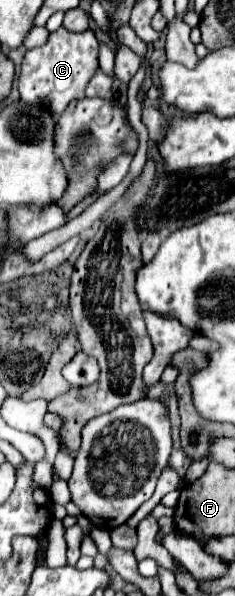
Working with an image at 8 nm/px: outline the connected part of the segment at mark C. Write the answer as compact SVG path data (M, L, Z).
M65 27L53 31L45 45L25 51L21 61L21 71L17 79L19 95L25 103L47 103L53 113L61 113L69 101L81 99L85 95L85 85L97 69L97 39L91 29L83 33L67 31Z

